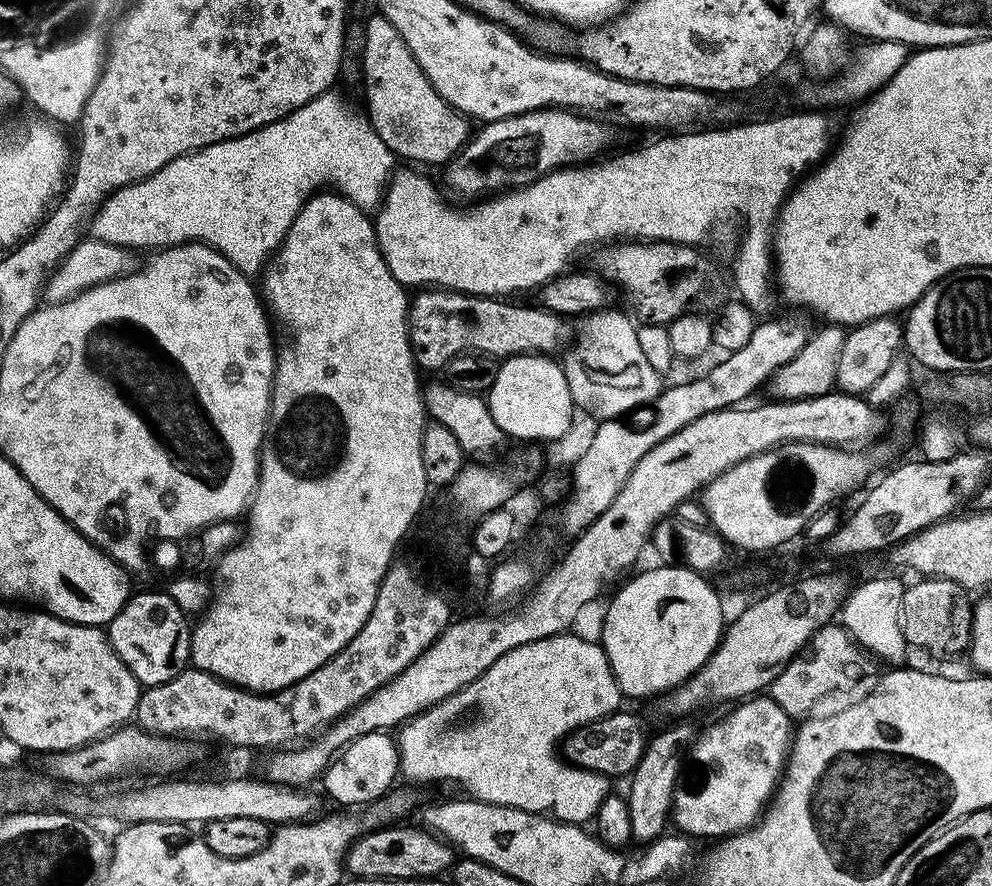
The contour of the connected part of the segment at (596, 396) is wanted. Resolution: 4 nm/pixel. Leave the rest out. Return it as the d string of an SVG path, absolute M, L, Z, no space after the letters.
M616 308L587 313L581 321L580 338L562 359L573 405L600 410L603 417L618 418L626 411L654 403L664 389L663 375L654 370L639 345L637 325Z

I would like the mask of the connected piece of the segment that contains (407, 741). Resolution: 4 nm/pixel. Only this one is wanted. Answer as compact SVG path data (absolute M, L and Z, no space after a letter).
M572 635L547 636L544 640L518 646L498 658L477 680L471 680L452 696L416 713L399 729L399 775L413 780L408 781L413 785L461 784L471 799L551 814L571 824L591 821L598 806L609 795L609 781L596 772L565 762L557 753L556 757L548 752L548 740L561 743L583 725L617 711L622 693L603 647L595 639L583 640Z

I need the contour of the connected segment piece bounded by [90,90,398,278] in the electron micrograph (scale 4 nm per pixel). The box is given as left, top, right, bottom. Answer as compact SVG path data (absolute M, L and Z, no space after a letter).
M329 90L323 92L318 98L314 98L306 106L294 110L288 116L283 116L278 122L270 122L266 126L262 126L245 136L223 140L217 144L199 148L197 152L188 152L184 156L179 156L170 162L166 162L166 166L162 166L162 170L150 174L145 180L127 184L125 188L120 188L117 192L111 192L91 217L90 236L96 240L116 244L119 247L129 250L135 250L135 248L159 250L170 248L173 244L191 244L193 242L208 244L214 250L222 253L239 272L252 278L255 277L255 272L260 274L265 271L270 257L284 241L284 235L290 230L294 218L300 213L304 203L313 194L329 188L347 196L353 204L357 204L364 212L369 214L375 213L383 201L388 181L397 167L397 165L395 166L396 163L398 163L397 157L388 149L386 142L382 142L382 138L378 138L378 134L373 130L372 123L368 121L367 115L363 111L355 112L354 109L348 108L347 102L336 93L336 90Z

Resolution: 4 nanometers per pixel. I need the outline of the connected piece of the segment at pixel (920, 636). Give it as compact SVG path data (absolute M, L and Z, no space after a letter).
M923 577L917 579L916 584L908 584L903 594L903 606L901 608L901 624L903 626L904 640L911 647L926 650L936 658L952 660L961 656L969 649L970 637L973 626L974 602L969 591L954 582L953 579L944 577Z

